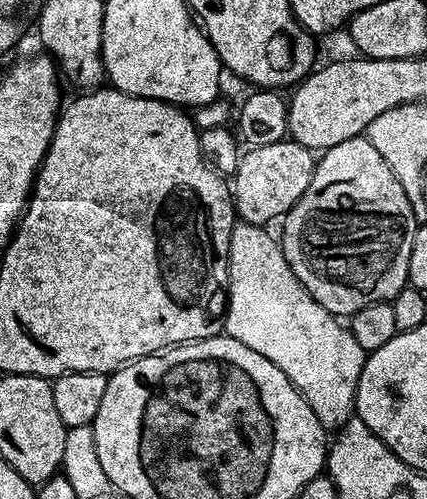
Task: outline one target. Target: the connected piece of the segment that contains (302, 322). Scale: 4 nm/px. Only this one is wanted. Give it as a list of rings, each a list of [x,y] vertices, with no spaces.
[[[236,223],[229,246],[229,291],[225,305],[226,335],[245,342],[249,350],[257,350],[273,366],[277,366],[293,382],[293,386],[309,402],[313,414],[328,430],[338,430],[356,415],[355,391],[361,378],[365,354],[357,346],[357,338],[329,310],[322,308],[293,274],[283,253],[282,243],[257,224]]]

